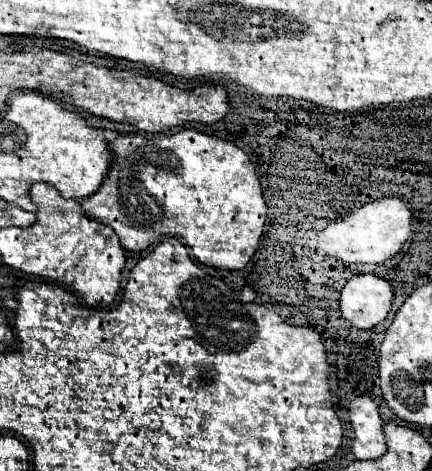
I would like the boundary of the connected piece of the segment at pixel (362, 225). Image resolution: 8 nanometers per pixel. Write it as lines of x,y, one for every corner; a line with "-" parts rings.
380,200
380,202
368,202
360,208
354,208
344,218
328,224
324,232
320,232
320,240
330,244
330,252
336,258
342,258
342,264
346,268
346,262
364,262
364,264
384,264
388,258
396,256
404,242
408,240
412,226
412,212
404,208
402,200

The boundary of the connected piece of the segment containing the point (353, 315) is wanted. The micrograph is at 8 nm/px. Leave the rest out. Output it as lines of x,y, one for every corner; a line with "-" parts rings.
360,274
360,276
354,276
340,292
340,310
342,310
342,316
354,324
354,328
366,330
386,320
392,300
394,300
394,288
390,286
388,280
382,280
376,274

